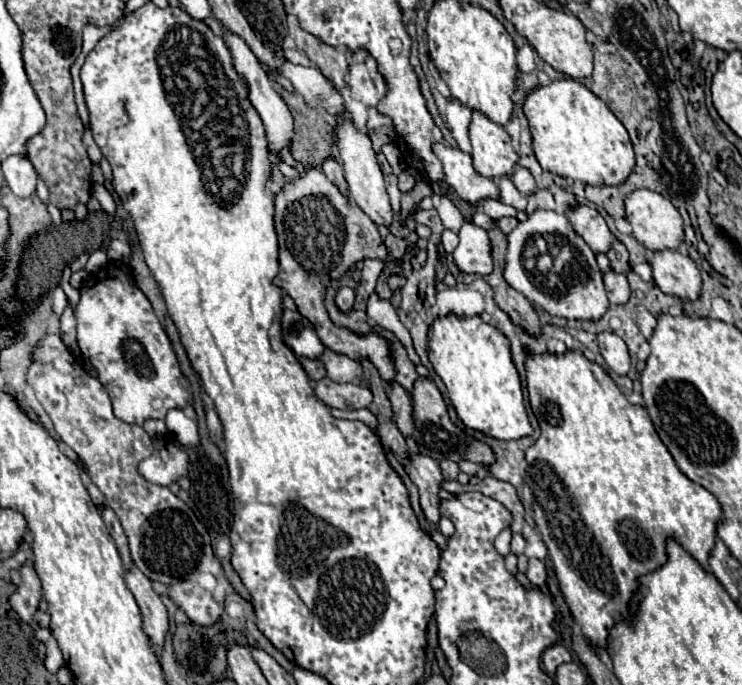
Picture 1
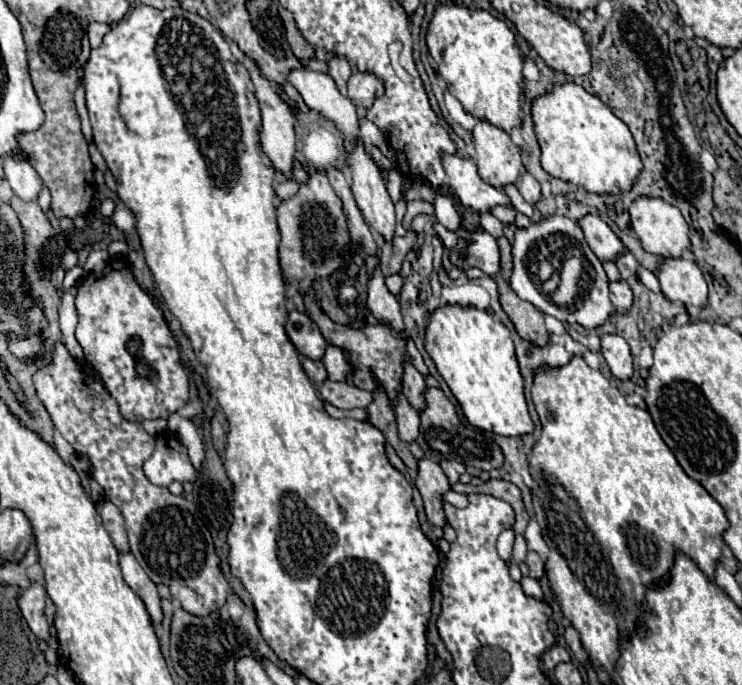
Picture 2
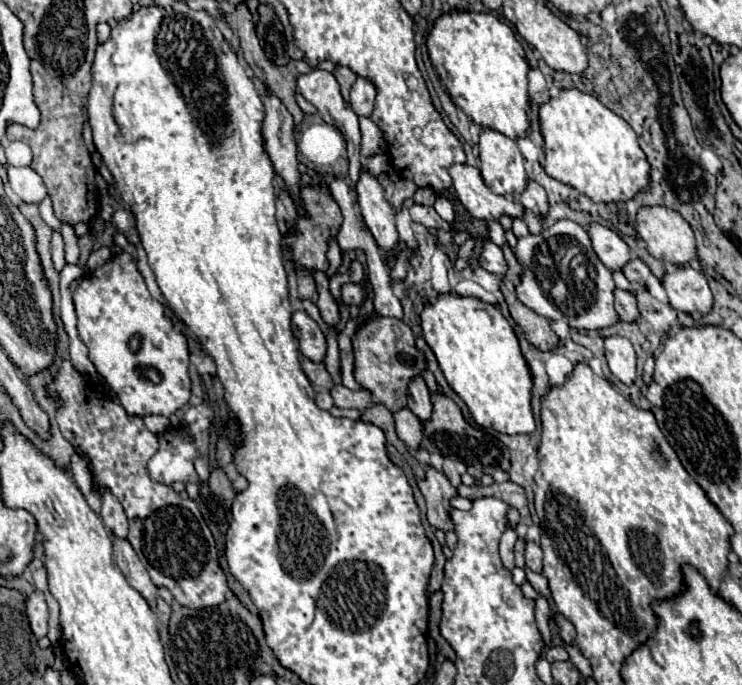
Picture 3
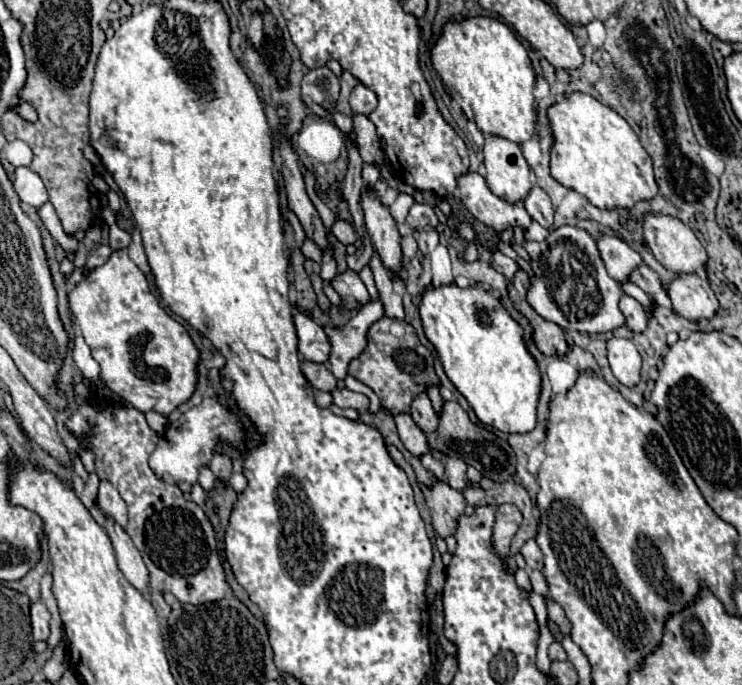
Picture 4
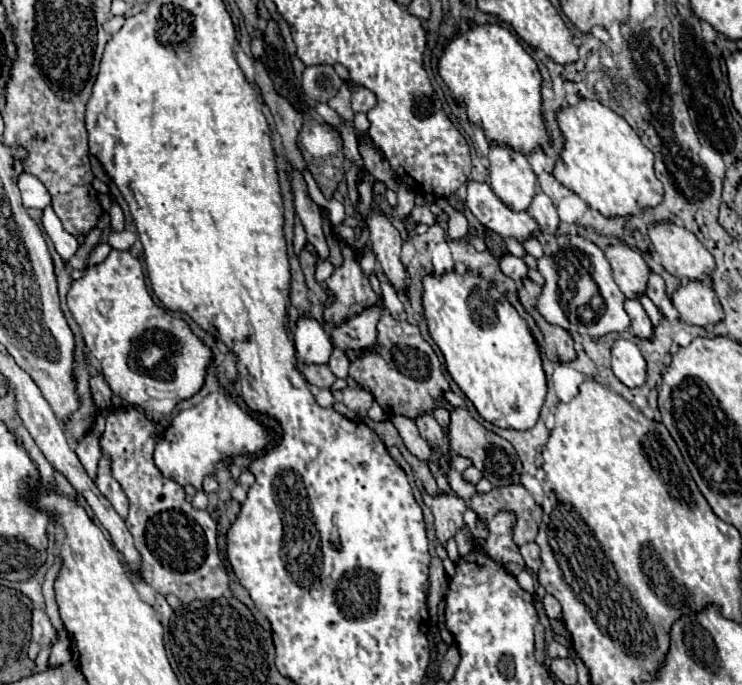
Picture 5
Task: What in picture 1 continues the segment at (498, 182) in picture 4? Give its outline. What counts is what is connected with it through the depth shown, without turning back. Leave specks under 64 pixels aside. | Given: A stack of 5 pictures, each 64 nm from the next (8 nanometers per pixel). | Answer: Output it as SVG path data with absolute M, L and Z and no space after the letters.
M474 110L468 136L472 144L472 164L482 176L500 178L514 172L518 154L510 144L508 132L500 124Z

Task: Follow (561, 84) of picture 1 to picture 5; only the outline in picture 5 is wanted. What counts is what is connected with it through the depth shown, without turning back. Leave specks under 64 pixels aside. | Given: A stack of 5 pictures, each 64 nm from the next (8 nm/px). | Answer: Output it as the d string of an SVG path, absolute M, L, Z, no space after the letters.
M578 98L576 104L564 106L556 112L558 128L564 136L564 148L554 166L554 178L564 184L568 190L576 192L582 200L586 200L592 208L602 212L604 216L626 216L638 214L642 208L656 206L662 200L662 184L654 176L654 156L652 152L640 142L636 132L630 124L612 112L610 108L602 106L598 100Z

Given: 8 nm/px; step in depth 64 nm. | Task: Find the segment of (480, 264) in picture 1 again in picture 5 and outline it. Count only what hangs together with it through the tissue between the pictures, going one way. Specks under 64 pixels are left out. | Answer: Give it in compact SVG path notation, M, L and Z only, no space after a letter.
M506 254L500 258L500 272L504 272L506 276L510 276L512 280L520 280L526 276L526 264L522 258L516 258L512 254Z

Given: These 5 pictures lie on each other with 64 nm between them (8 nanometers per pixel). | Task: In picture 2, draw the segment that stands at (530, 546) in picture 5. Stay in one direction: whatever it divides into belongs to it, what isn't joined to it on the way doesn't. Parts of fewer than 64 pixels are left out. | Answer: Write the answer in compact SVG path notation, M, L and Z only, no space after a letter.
M530 552L528 556L526 556L526 564L528 564L528 568L530 568L530 578L534 578L534 580L540 580L542 576L544 576L544 562L540 560L540 556L538 554L534 554L534 552Z

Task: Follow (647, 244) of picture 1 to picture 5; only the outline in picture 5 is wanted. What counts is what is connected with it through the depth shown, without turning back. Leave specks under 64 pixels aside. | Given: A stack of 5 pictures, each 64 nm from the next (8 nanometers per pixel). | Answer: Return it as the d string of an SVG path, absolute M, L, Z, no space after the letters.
M674 222L650 224L648 236L662 266L680 280L702 280L714 268L712 254L684 226Z

